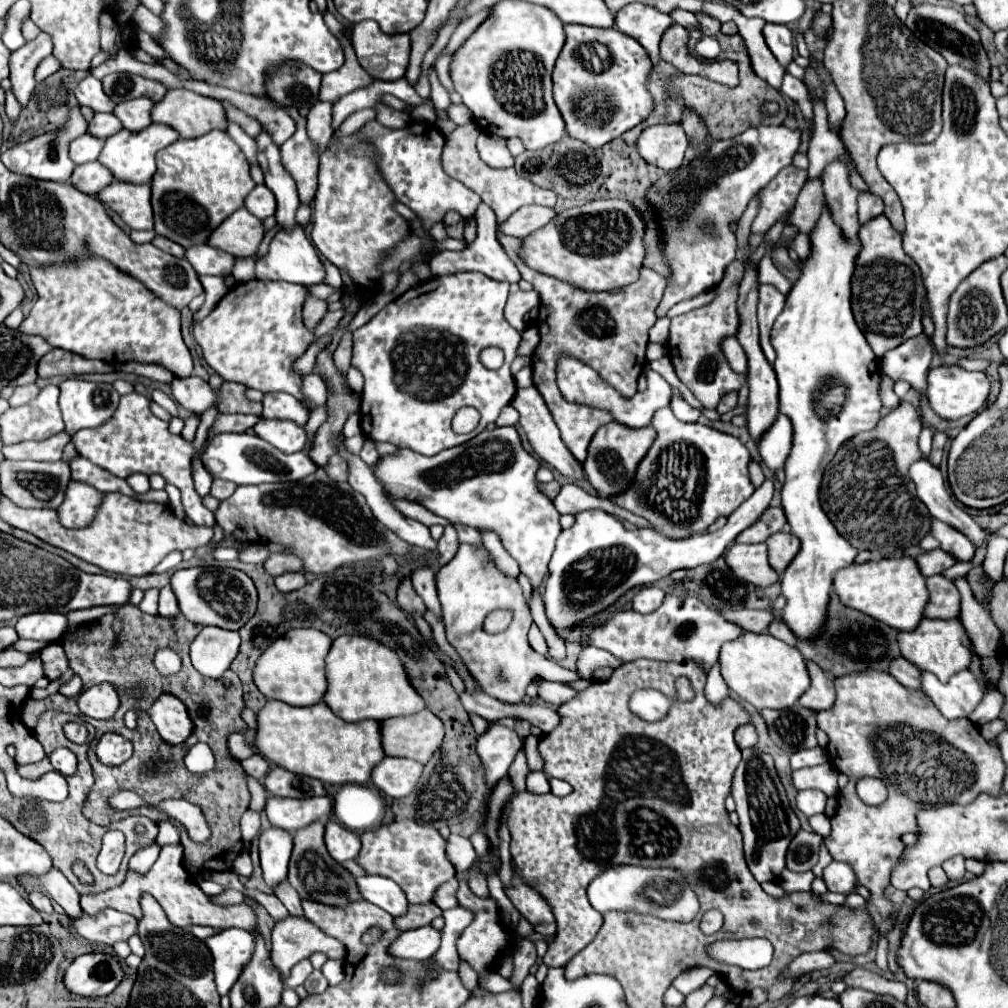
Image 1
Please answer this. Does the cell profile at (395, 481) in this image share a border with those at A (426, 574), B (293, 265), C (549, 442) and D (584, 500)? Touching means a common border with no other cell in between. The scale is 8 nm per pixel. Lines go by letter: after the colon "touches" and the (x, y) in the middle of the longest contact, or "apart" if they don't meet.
A: apart
B: apart
C: touches (538, 459)
D: touches (555, 507)

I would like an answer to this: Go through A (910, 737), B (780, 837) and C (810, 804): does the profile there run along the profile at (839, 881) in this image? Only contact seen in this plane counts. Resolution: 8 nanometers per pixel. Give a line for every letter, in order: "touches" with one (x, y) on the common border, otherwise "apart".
A: touches (850, 868)
B: apart
C: apart

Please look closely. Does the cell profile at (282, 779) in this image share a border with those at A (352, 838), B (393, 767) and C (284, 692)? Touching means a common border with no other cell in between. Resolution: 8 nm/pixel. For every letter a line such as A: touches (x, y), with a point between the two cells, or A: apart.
A: apart
B: apart
C: apart

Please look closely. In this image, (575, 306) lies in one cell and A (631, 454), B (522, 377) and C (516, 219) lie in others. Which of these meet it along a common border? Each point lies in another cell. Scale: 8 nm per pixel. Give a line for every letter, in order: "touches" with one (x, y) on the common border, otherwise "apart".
A: touches (592, 437)
B: touches (532, 374)
C: touches (509, 235)

